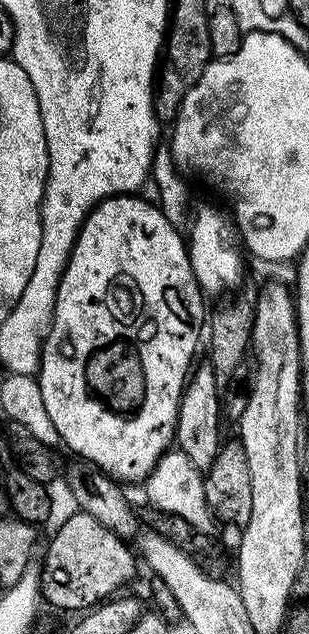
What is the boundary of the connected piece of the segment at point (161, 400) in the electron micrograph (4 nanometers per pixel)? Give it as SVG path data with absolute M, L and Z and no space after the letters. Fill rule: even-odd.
M125 194L122 196L109 196L108 199L97 204L96 207L88 213L88 217L84 220L84 225L80 228L80 233L76 235L76 241L72 247L72 253L68 259L68 264L64 268L64 273L60 276L56 305L54 306L54 314L52 315L52 326L48 329L48 335L44 337L44 348L40 352L40 370L38 373L40 389L42 390L42 402L46 402L46 410L50 414L50 418L54 421L54 427L58 430L60 444L63 445L63 447L68 447L69 450L73 452L71 454L73 457L98 465L101 471L107 473L117 482L125 482L124 480L147 481L148 475L154 470L154 466L163 458L164 453L173 447L176 438L176 423L178 422L178 410L180 409L180 396L184 392L184 385L190 375L190 369L193 367L192 355L195 354L196 343L200 340L200 327L203 329L206 324L206 316L204 320L204 300L206 301L206 296L205 293L201 292L200 286L196 282L196 275L194 274L192 263L188 257L188 245L185 237L182 235L179 227L172 225L166 220L157 205L148 204L147 201L141 199L139 195Z

